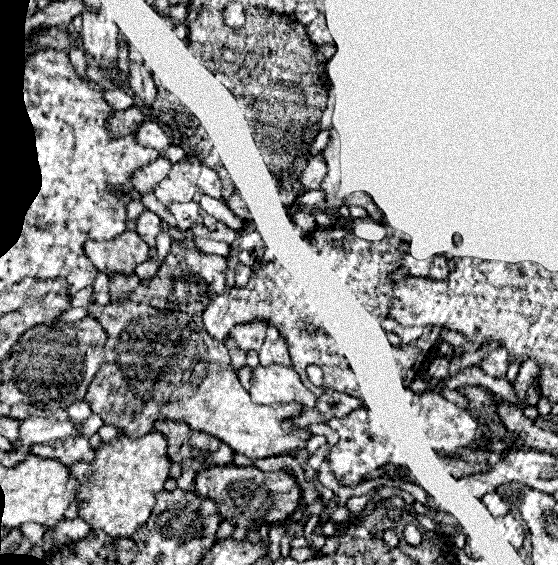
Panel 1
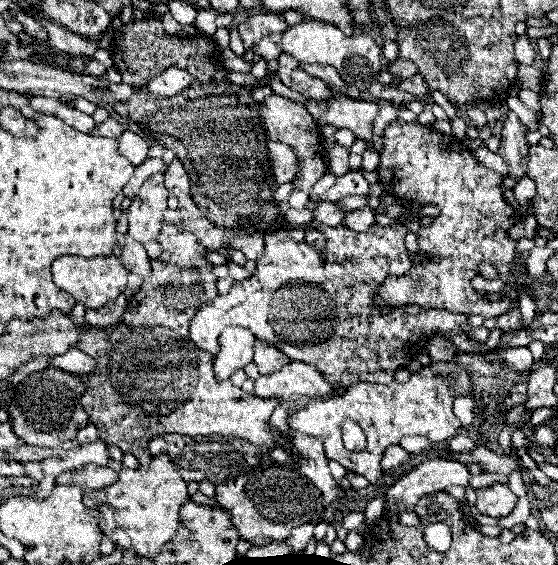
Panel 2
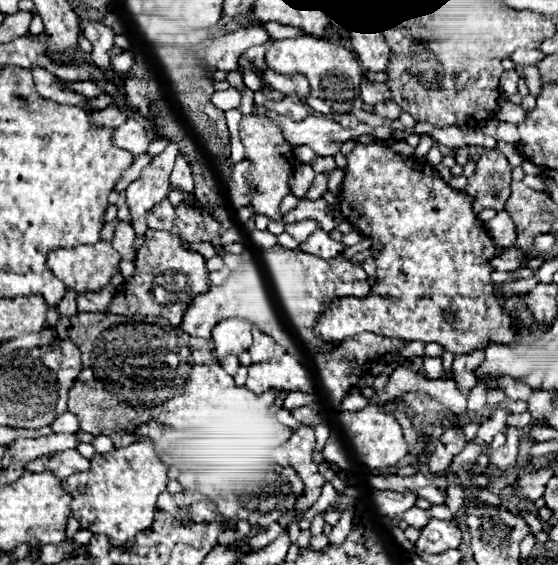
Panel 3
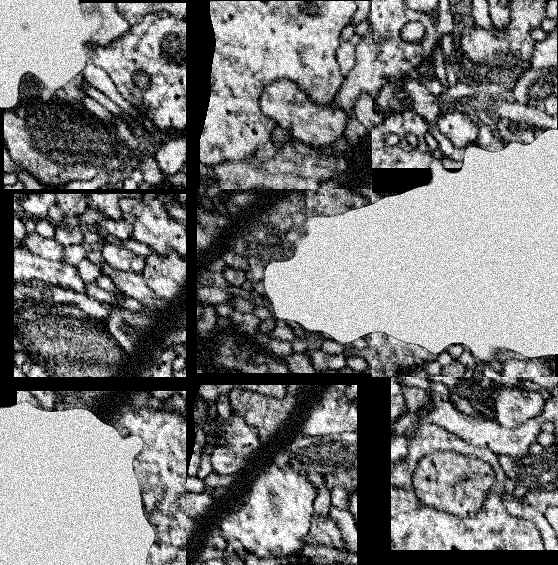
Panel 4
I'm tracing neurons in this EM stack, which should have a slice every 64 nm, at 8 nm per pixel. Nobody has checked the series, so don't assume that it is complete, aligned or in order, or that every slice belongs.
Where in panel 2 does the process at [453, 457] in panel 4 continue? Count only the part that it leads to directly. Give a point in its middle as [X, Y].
[10, 117]

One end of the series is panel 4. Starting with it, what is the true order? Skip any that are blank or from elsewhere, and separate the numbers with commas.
4, 2, 3, 1

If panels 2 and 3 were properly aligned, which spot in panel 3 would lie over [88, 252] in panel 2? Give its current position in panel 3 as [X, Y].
[83, 239]

